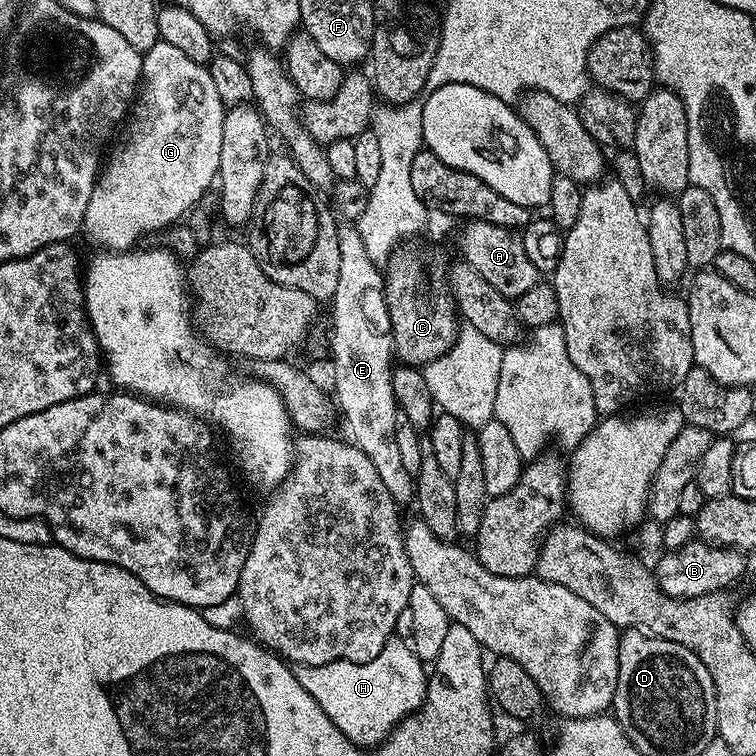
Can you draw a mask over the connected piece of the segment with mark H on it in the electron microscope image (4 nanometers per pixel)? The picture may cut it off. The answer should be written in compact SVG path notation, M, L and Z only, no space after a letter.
M399 638L388 640L382 646L382 654L365 664L339 660L317 668L300 666L295 674L302 682L302 690L322 706L326 718L338 726L347 740L364 750L387 740L392 729L423 704L428 691L425 665Z

